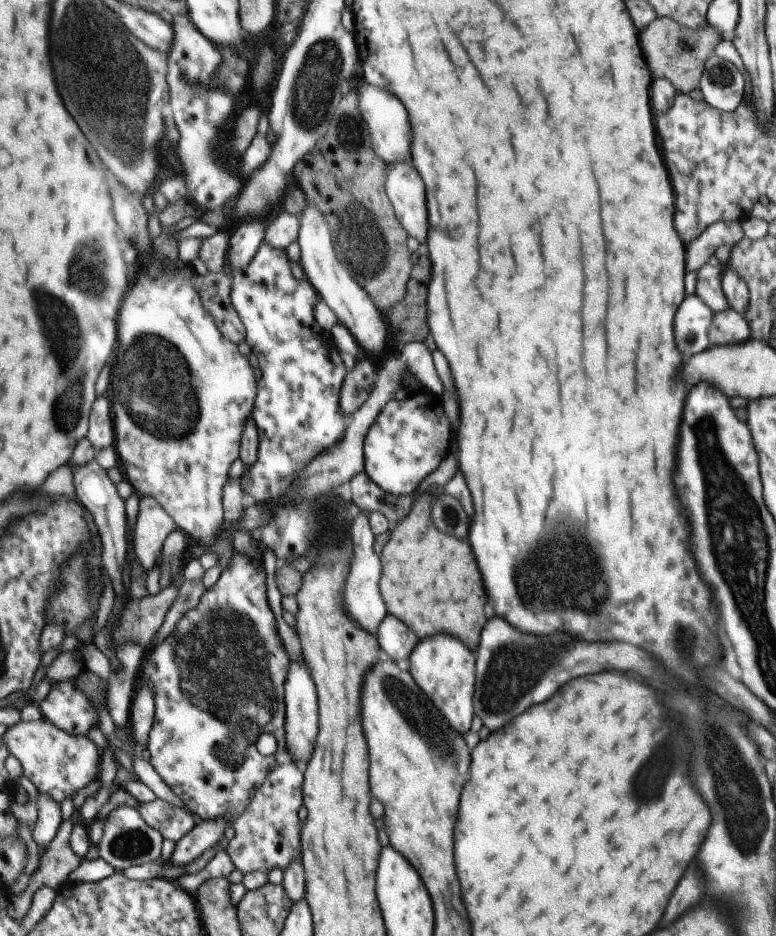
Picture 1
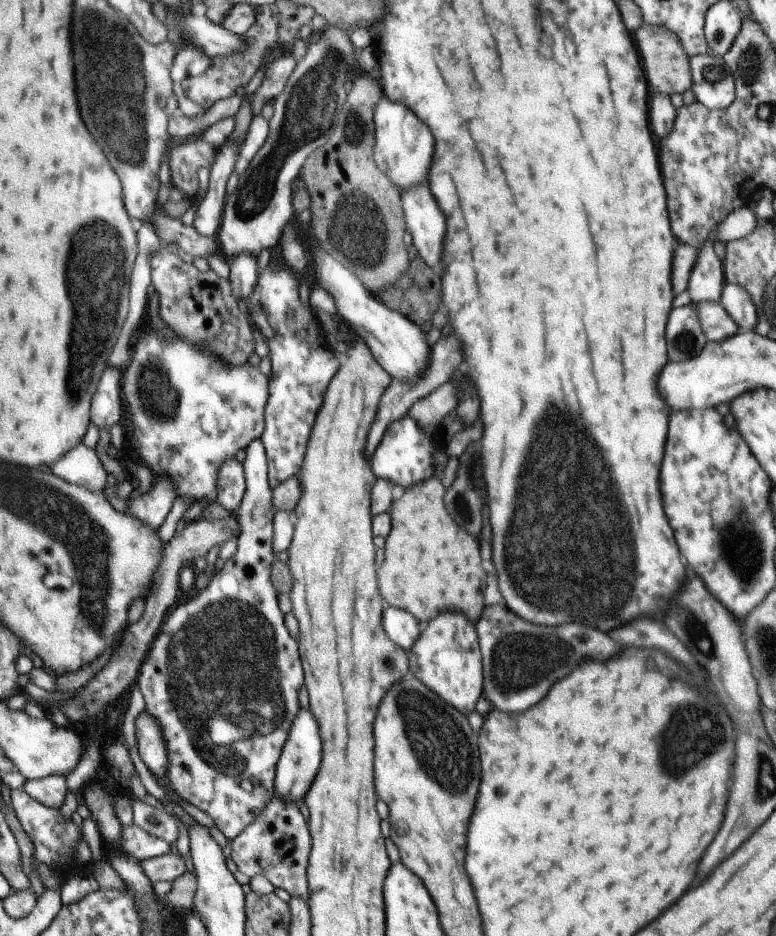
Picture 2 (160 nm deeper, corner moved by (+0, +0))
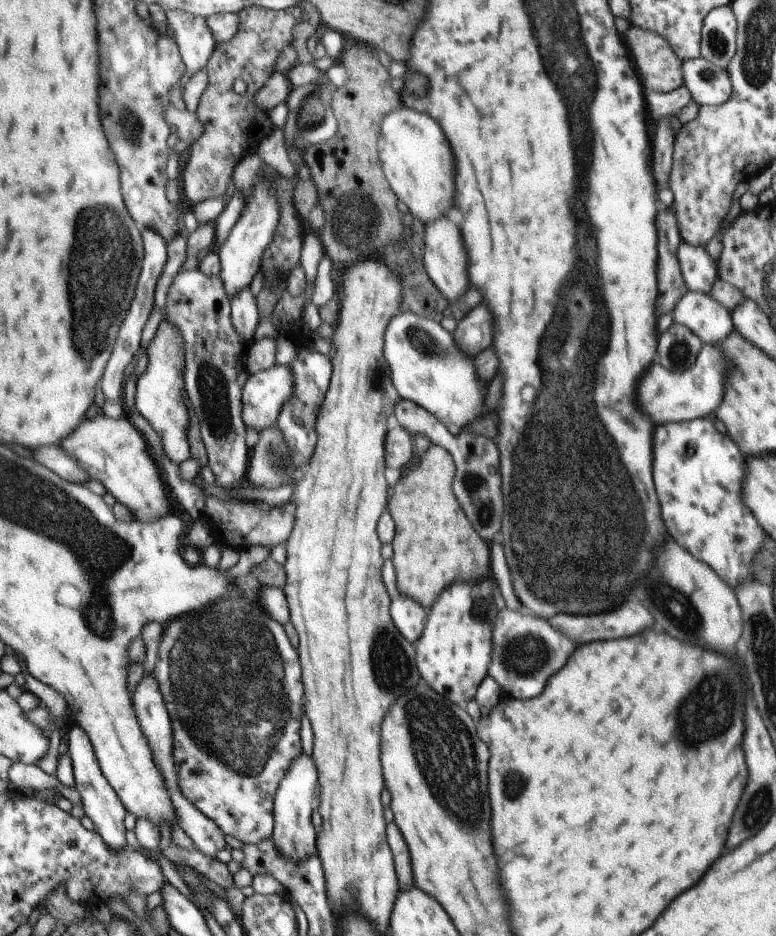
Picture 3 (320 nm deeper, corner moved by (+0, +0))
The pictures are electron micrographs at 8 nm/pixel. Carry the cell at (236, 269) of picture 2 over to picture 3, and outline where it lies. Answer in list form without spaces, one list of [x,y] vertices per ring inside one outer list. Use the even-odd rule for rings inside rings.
[[[249,286],[231,296],[229,305],[231,324],[235,332],[249,344],[253,341],[253,332],[260,318],[256,310],[255,296],[251,294]]]

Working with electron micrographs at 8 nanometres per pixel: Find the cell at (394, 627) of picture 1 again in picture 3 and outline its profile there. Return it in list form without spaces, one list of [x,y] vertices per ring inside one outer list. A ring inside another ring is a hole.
[[[396,594],[390,600],[388,612],[397,632],[404,640],[414,644],[423,631],[426,611],[415,600]]]

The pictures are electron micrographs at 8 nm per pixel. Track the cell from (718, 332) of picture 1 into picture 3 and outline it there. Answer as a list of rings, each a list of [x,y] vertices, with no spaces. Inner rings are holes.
[[[686,291],[673,306],[673,320],[683,324],[702,344],[716,345],[734,329],[730,313],[709,294]]]

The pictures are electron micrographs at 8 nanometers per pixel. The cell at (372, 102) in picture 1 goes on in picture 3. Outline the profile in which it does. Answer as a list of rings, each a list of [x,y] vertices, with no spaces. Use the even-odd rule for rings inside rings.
[[[401,106],[383,116],[377,138],[379,168],[389,186],[421,222],[445,216],[453,206],[453,154],[441,128],[425,114]]]

